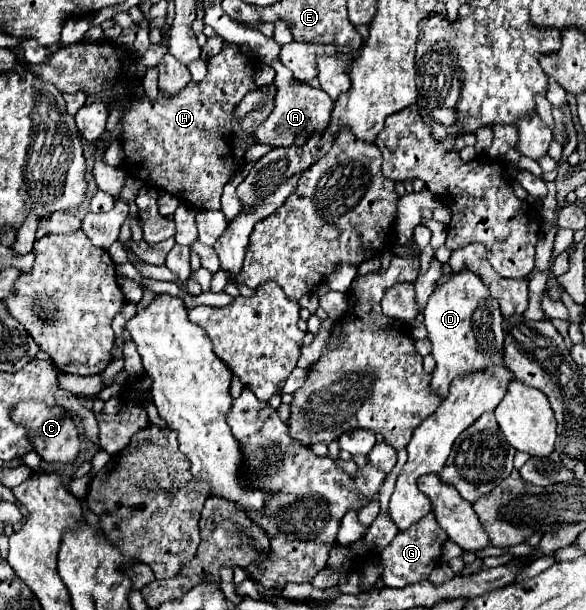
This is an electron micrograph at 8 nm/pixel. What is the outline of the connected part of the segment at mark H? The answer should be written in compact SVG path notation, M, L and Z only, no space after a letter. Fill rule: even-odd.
M80 41L72 43L66 47L60 47L48 61L44 61L40 67L26 63L26 67L36 75L36 79L44 79L52 83L60 93L86 93L88 97L96 97L102 91L112 91L112 99L106 101L110 109L120 111L120 145L124 151L124 169L128 175L136 175L142 183L148 183L152 187L160 187L168 191L170 195L176 195L178 199L184 199L188 205L196 209L220 209L220 195L224 185L228 183L230 175L238 173L238 169L244 165L244 153L246 147L252 145L252 131L258 123L262 123L268 113L272 111L274 103L266 103L260 109L252 111L248 117L242 121L234 119L234 109L242 101L242 97L250 91L256 89L256 83L252 79L254 69L256 69L256 59L250 53L246 45L236 45L236 43L226 43L222 51L208 61L208 73L200 83L188 83L180 93L176 95L164 95L162 91L158 93L156 101L150 101L146 95L134 97L136 89L142 89L140 81L142 75L136 75L134 69L134 59L128 49L116 45L114 41L100 41L100 43L90 43L90 41Z

